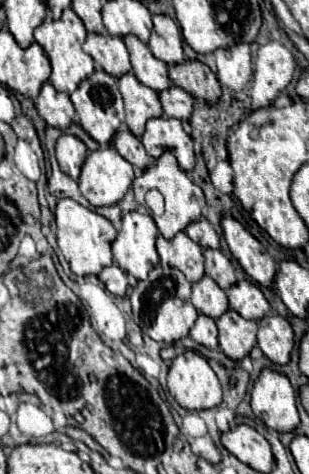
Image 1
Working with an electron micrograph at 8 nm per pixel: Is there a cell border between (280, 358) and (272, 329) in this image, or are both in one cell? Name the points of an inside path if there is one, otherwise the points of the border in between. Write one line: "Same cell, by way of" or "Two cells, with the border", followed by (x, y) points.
Same cell, by way of (284, 342)

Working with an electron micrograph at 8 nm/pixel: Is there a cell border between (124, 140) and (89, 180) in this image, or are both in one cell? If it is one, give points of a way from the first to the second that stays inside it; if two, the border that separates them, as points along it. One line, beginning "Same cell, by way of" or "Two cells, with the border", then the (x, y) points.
Two cells, with the border (111, 144), (137, 171)

